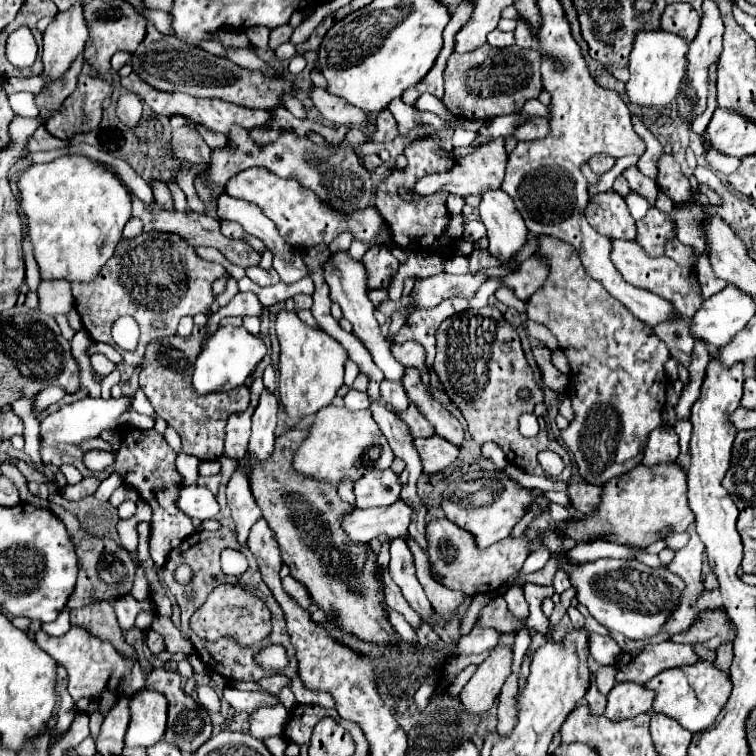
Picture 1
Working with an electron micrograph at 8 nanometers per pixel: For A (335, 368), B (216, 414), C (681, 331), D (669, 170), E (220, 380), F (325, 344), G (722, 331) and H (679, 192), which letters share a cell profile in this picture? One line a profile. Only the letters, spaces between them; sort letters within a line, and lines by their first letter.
A F
B
C
D H
E
G

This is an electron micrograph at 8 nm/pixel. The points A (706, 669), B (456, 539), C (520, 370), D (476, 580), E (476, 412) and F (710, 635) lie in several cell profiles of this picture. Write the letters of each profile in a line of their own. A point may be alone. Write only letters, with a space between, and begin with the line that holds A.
A
B D
C E
F

